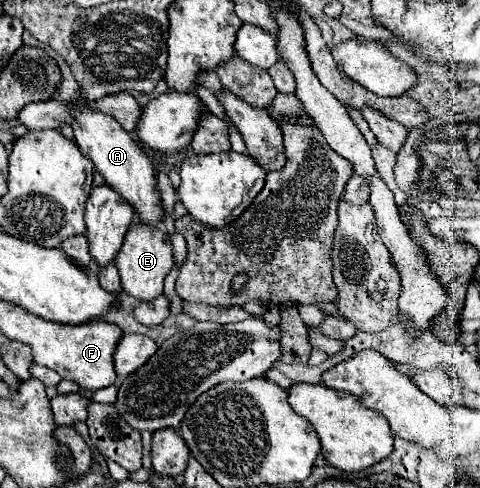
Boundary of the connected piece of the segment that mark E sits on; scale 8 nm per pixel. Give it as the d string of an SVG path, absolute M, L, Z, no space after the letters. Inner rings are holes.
M132 225L124 237L124 245L118 251L114 265L118 267L120 279L122 279L122 291L128 293L130 297L138 301L154 301L158 295L162 295L164 289L164 279L168 271L174 265L172 259L172 245L168 233L164 233L158 227L148 227L148 225Z

